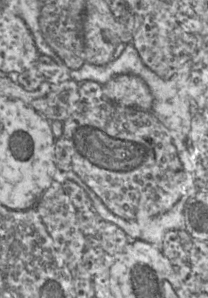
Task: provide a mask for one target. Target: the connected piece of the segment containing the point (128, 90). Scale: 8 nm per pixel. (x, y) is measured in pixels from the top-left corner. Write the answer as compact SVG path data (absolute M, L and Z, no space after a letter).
M134 75L116 76L103 85L104 97L128 108L151 111L153 96L146 83Z

